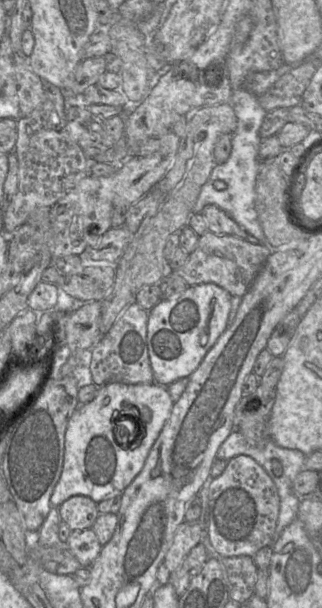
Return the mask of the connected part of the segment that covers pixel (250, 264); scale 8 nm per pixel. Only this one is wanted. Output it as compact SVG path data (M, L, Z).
M209 230L199 237L196 249L189 254L186 263L170 274L177 274L188 286L214 283L231 296L243 297L270 255L264 245L257 245L231 235L219 235Z

